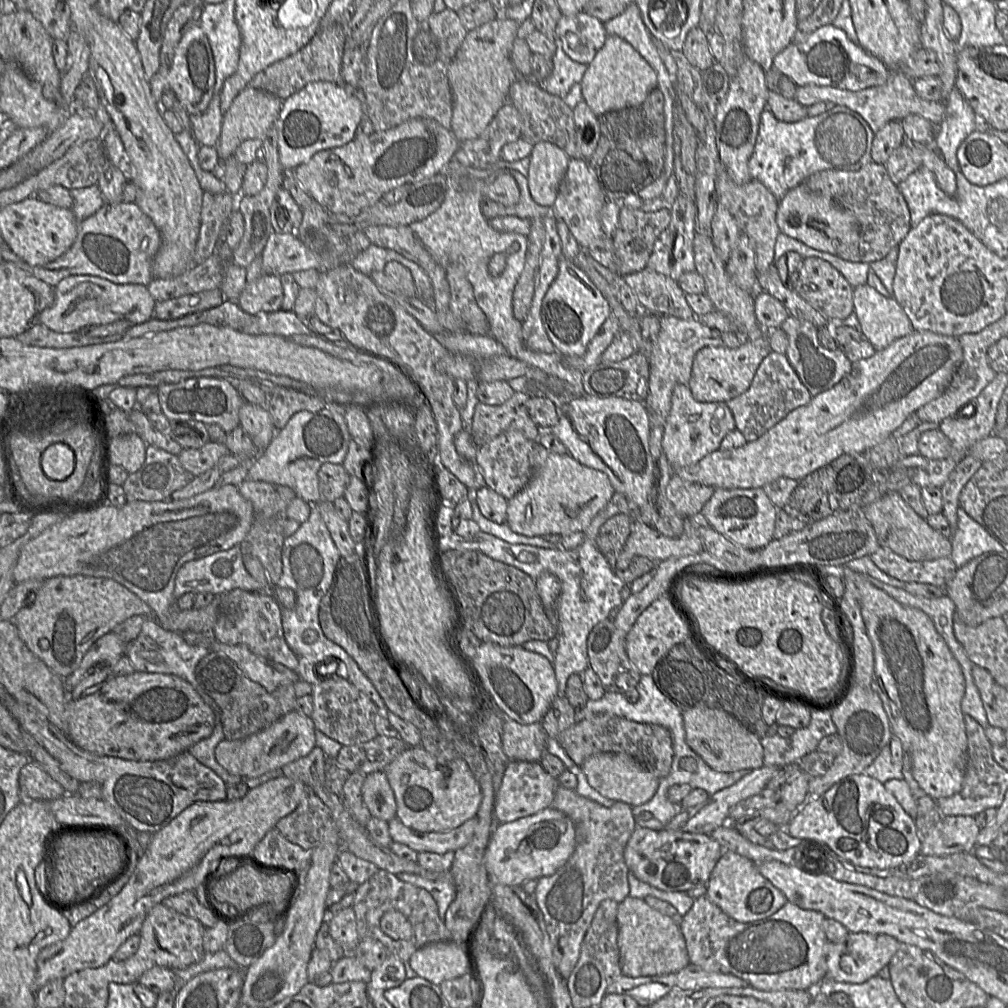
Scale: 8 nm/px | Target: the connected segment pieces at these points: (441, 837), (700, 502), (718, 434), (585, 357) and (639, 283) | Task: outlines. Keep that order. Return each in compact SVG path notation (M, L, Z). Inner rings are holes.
M476 817L450 831L419 832L401 823L398 818L388 821L389 834L393 842L407 845L416 852L444 854L456 851L472 839L478 820Z
M673 474L666 487L666 496L678 515L690 518L701 512L714 490L711 486L689 482Z
M676 384L664 424L662 448L672 469L688 467L720 449L722 439L735 428L733 414L726 402L699 402L692 396L688 384Z
M611 312L589 342L586 352L582 356L563 356L565 362L580 371L592 367L600 361L602 353L620 330L618 319Z
M649 268L627 274L624 281L636 295L639 305L649 313L689 320L695 315L677 281Z

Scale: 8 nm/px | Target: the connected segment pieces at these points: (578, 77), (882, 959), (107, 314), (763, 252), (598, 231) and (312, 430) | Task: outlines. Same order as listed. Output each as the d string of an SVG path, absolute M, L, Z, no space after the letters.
M557 37L554 42L557 48L552 56L552 73L548 78L536 83L546 92L564 99L570 88L582 80L588 66L570 59Z
M849 933L839 943L827 943L827 976L835 982L861 984L878 976L881 969L886 968L900 947L900 942L885 934Z
M73 275L61 280L54 288L54 304L46 308L39 323L59 333L70 333L90 325L109 324L117 320L142 324L154 317L156 301L142 284L117 284L93 275Z
M721 162L716 172L715 187L718 201L731 213L740 230L752 240L756 259L755 267L758 275L765 272L770 265L775 265L775 243L780 233L776 222L779 200L768 188L754 179L743 185L736 184Z
M572 158L559 185L556 199L551 207L551 215L557 220L564 221L581 249L587 250L606 235L600 223L600 213L606 200L588 160Z
M325 407L318 412L295 413L286 426L276 431L269 445L248 464L248 480L288 486L296 496L310 504L322 500L318 471L322 464L342 464L347 454L351 435L340 408Z

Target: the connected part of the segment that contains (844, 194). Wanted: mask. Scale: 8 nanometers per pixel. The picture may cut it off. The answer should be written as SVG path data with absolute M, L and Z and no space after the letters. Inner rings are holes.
M870 162L856 171L822 170L813 173L803 182L812 191L834 200L842 208L851 211L860 225L860 240L857 246L840 246L836 256L851 262L872 263L884 259L889 251L898 246L910 231L911 221L907 203L897 185L889 177L883 164Z

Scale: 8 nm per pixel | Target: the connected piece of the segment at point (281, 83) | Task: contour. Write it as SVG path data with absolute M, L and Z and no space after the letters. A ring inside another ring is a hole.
M319 25L319 30L313 38L296 53L281 59L261 72L250 81L249 86L266 91L280 99L286 99L315 81L328 81L337 85L345 85L341 75L342 56L345 47L345 33L341 25Z

